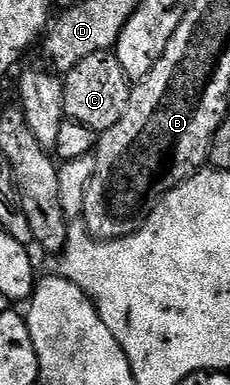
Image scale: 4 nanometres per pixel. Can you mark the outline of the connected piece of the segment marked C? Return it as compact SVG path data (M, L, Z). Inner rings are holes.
M97 51L97 55L88 55L63 77L65 118L89 127L96 135L104 133L125 115L132 88L133 82L125 75L125 67L121 67L114 52Z

